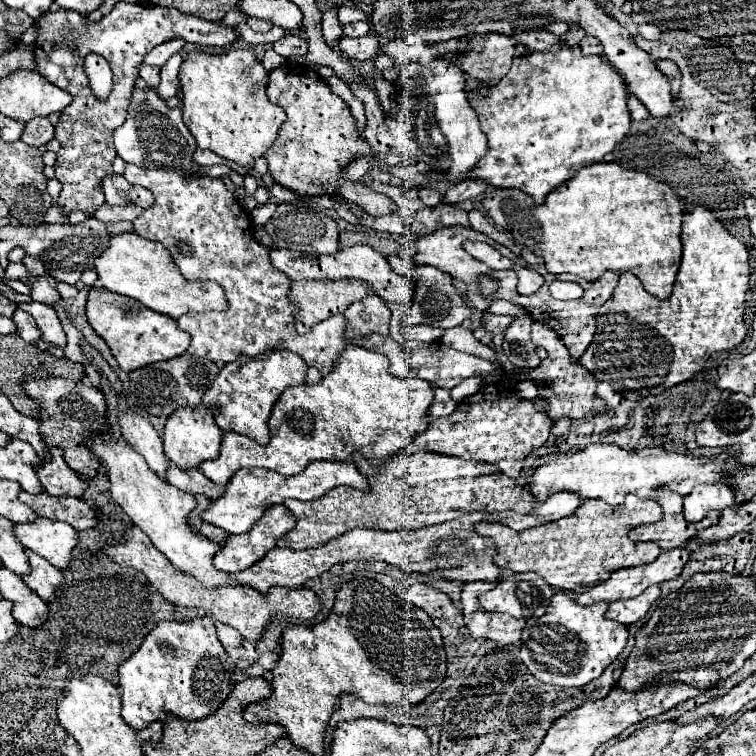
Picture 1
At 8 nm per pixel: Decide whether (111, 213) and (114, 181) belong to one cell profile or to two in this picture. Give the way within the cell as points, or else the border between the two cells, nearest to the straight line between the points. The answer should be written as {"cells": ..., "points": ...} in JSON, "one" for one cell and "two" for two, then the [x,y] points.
{"cells":"two","points":[[106,203],[110,204],[111,206],[124,206],[127,204],[136,204],[137,206],[140,206],[144,209]]}

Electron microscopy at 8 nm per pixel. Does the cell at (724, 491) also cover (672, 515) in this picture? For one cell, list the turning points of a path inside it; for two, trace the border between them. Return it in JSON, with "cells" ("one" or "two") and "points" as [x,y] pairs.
{"cells":"two","points":[[683,497],[683,514],[687,522],[700,522],[705,516],[708,516],[712,511],[722,511]]}

